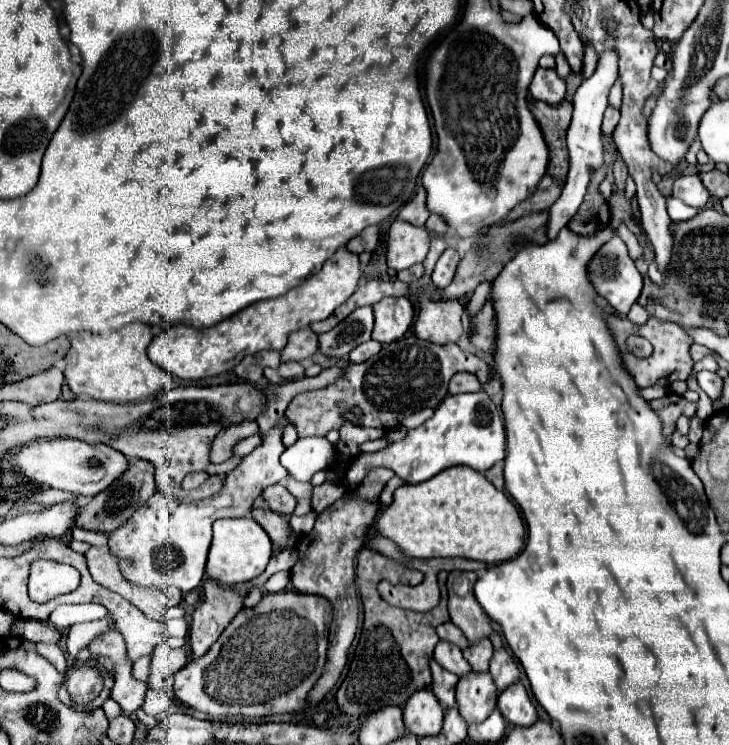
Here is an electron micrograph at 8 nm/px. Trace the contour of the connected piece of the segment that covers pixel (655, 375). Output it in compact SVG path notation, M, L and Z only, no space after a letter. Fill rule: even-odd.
M610 316L608 318L608 324L616 336L616 342L622 350L622 358L626 362L626 368L634 374L638 386L646 388L646 386L654 386L654 384L672 384L674 380L686 380L686 372L690 374L692 372L692 366L694 366L694 360L692 356L688 354L690 346L694 344L694 340L686 334L686 330L674 322L662 322L658 318L648 318L646 324L632 324L628 318L618 318L618 316ZM630 334L638 334L638 336L644 336L646 340L650 340L650 344L654 344L654 352L650 358L644 358L644 360L634 360L634 356L626 350L624 342Z

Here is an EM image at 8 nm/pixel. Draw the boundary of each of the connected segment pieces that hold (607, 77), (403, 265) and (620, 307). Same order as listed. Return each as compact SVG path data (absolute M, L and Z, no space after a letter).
M608 50L602 52L598 58L598 66L594 70L594 74L584 80L580 84L580 88L574 94L574 116L572 116L572 124L568 128L568 152L570 152L570 170L566 176L566 184L564 190L560 194L560 198L552 204L550 208L550 220L548 220L548 238L556 238L558 232L572 220L572 216L578 212L584 196L586 196L586 188L590 186L590 178L594 174L596 168L600 168L604 164L604 148L602 148L602 116L604 110L608 106L608 92L612 88L612 84L618 78L618 54L616 50Z
M396 220L388 230L388 268L406 270L422 262L430 248L430 234L424 228Z
M614 236L612 240L608 240L600 252L596 252L596 256L592 258L590 266L590 280L594 284L594 288L598 290L600 296L604 296L608 300L610 306L614 306L620 314L628 314L628 310L632 308L632 304L638 300L640 290L642 290L642 276L634 266L634 260L628 256L626 244Z

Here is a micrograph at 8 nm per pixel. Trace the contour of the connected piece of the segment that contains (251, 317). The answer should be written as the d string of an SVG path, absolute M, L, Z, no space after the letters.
M340 248L340 252L324 262L318 274L308 276L302 284L294 286L278 298L254 302L252 306L246 306L230 318L204 330L176 324L160 332L148 346L148 358L170 376L182 380L202 380L208 376L218 376L240 364L244 356L254 356L262 350L282 350L288 342L290 332L308 328L312 322L328 318L340 304L348 300L348 296L352 296L360 276L362 270L358 256L348 252L346 248Z

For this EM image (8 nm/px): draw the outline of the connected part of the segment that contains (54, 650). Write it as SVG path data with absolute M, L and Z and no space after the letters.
M36 644L36 648L38 648L38 652L46 658L46 660L50 660L62 674L66 674L66 656L62 654L62 650L58 648L58 646L54 646L54 644Z

